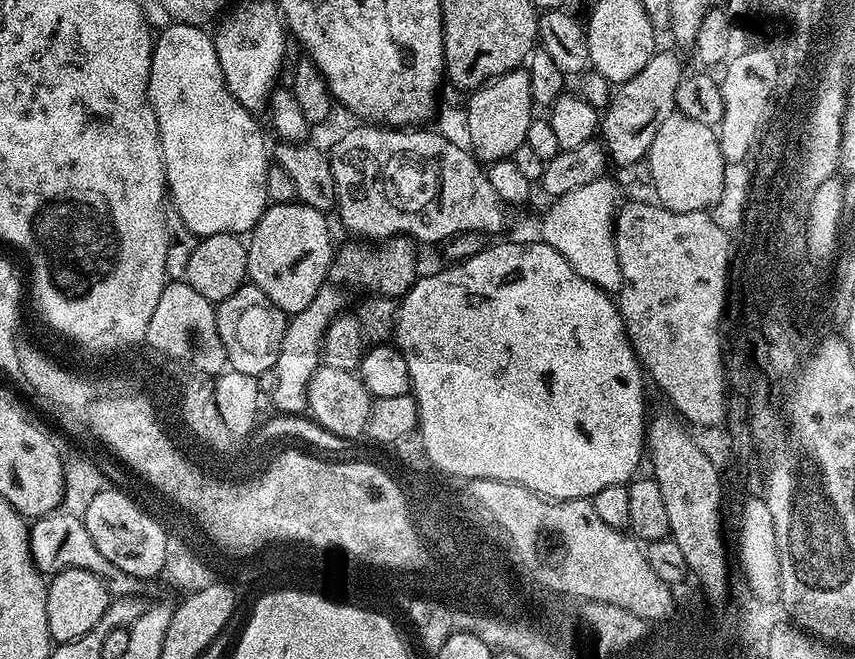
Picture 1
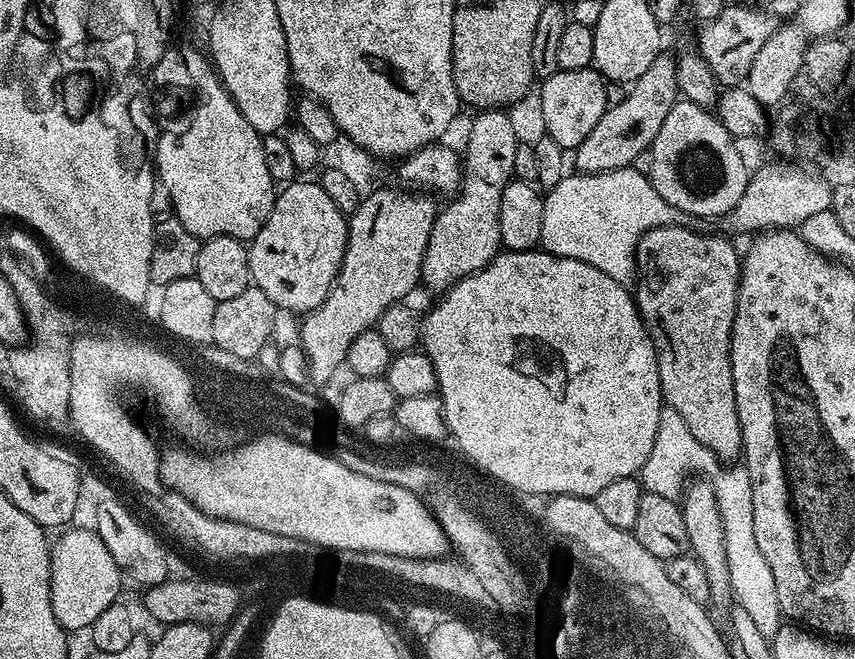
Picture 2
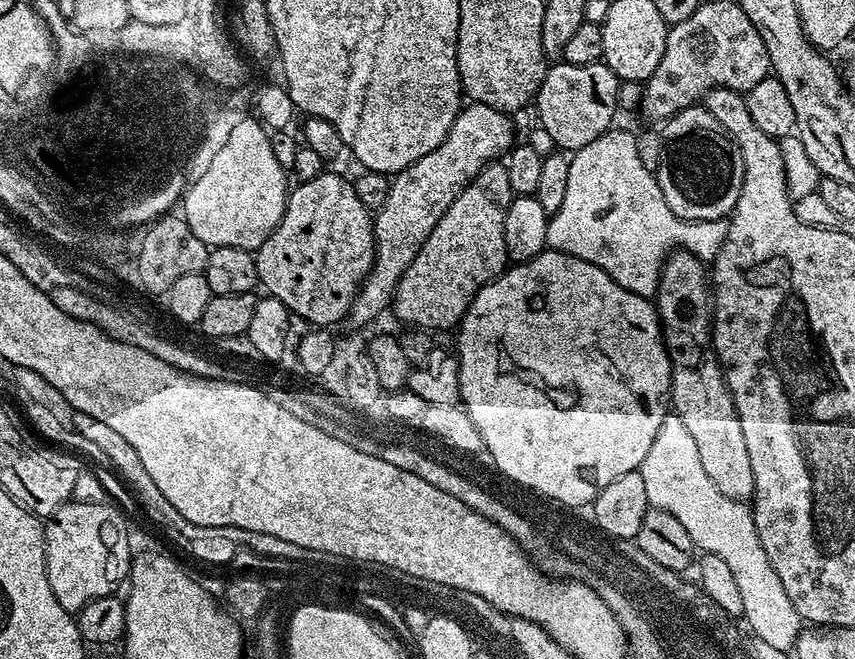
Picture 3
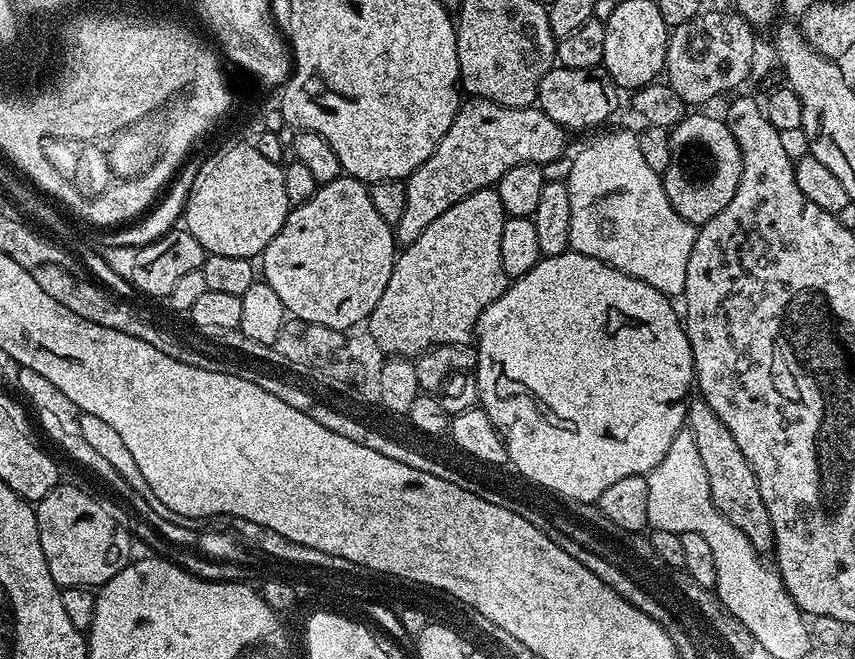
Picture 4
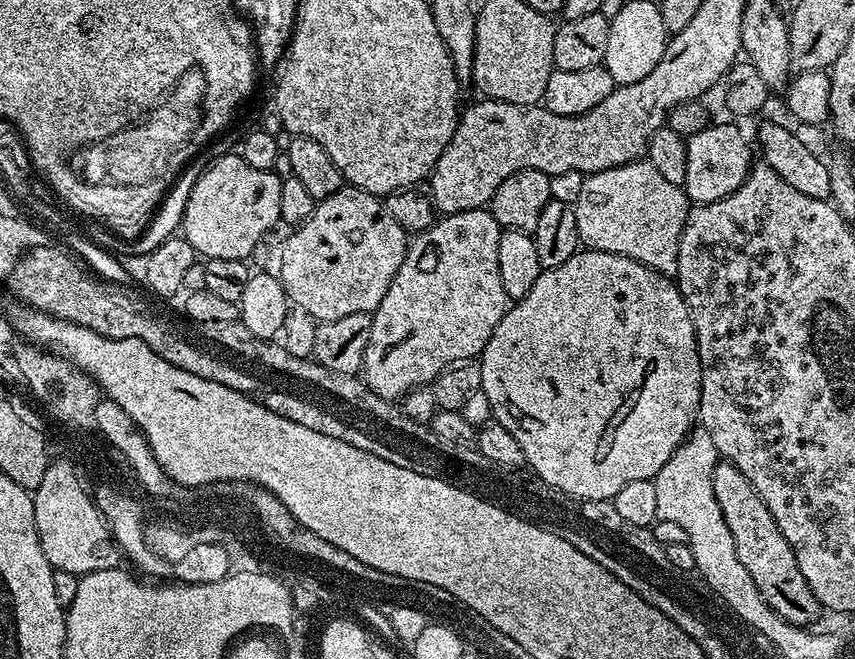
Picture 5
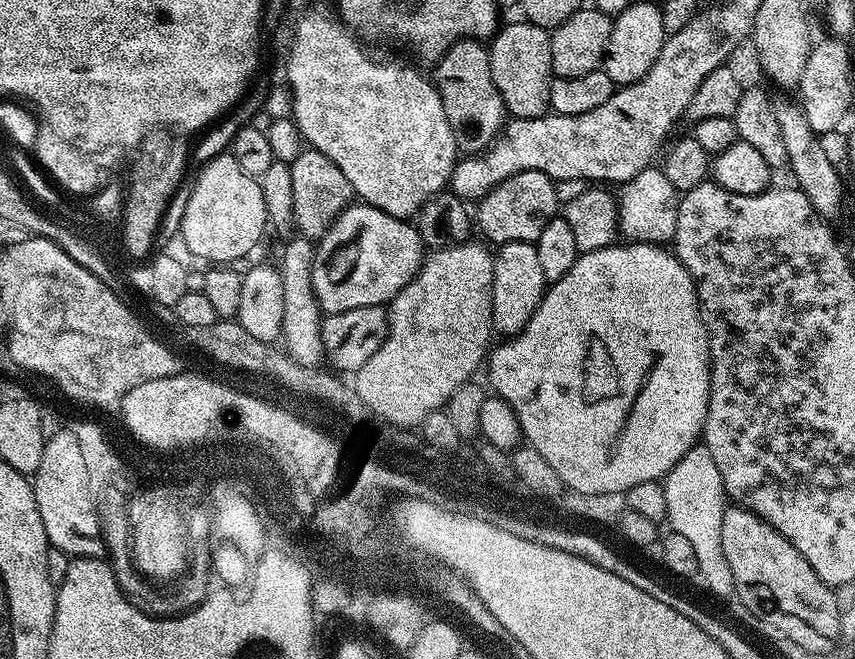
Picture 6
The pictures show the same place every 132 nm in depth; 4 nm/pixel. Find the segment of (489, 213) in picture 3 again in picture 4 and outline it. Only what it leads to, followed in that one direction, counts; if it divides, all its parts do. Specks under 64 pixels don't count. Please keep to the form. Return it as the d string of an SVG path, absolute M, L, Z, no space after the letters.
M495 187L483 188L462 198L462 202L454 202L454 206L450 206L446 214L438 214L438 218L414 238L414 242L403 245L394 262L390 282L386 282L386 294L378 298L378 306L374 306L366 321L379 351L388 352L384 354L389 357L416 358L440 345L467 345L473 339L482 310L497 300L510 283L510 278L502 270L502 226L505 219L506 213Z

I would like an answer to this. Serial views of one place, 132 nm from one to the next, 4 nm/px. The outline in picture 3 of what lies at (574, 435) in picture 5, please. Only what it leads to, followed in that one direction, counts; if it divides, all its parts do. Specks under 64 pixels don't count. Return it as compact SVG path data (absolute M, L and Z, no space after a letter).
M545 250L532 260L521 264L513 263L496 279L482 286L460 320L459 332L460 400L470 418L474 418L474 426L478 426L482 434L487 455L492 455L502 477L520 483L541 497L549 496L552 499L549 501L572 510L570 508L580 508L583 504L584 507L591 505L600 491L614 482L614 478L637 471L642 458L650 454L650 446L654 446L654 434L658 434L658 426L662 426L666 415L666 397L672 391L672 363L668 357L668 348L664 345L660 315L649 297L639 296L618 286L618 282L614 282L606 270L582 258L574 258L565 252Z

